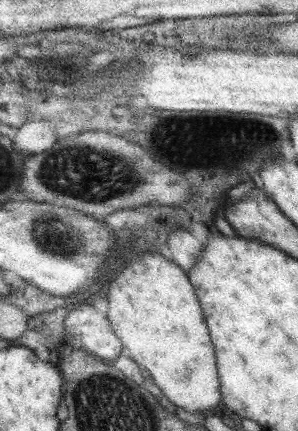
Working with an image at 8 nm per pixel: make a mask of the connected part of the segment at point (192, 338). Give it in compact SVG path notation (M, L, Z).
M158 250L144 253L112 278L108 306L108 320L125 353L148 370L174 406L186 412L208 412L218 407L222 394L215 348L187 272L164 259Z

